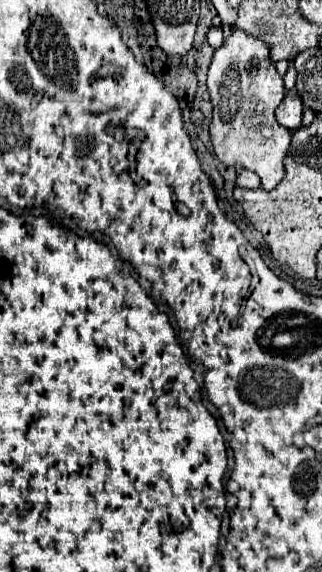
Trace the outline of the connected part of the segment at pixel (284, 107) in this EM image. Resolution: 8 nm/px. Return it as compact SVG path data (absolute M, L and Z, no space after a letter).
M288 92L284 96L282 104L276 108L276 120L288 130L294 130L302 124L302 100L296 92Z

